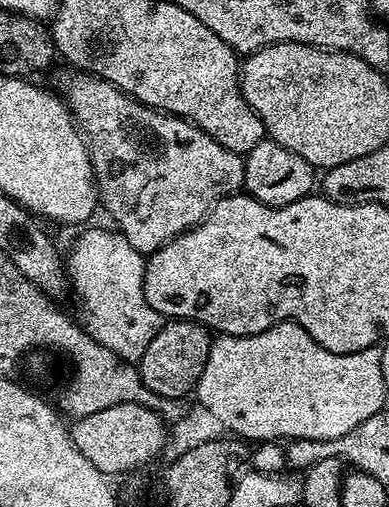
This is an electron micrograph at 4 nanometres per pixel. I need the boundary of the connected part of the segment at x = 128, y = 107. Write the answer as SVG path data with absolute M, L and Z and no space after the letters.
M78 73L75 76L70 83L68 106L90 148L101 206L104 211L106 207L107 213L114 218L113 226L144 257L172 242L177 235L191 231L205 219L215 203L243 190L246 168L243 156L224 149L220 141L208 137L208 133L201 131L195 123L138 103L119 87L99 79L97 75Z

